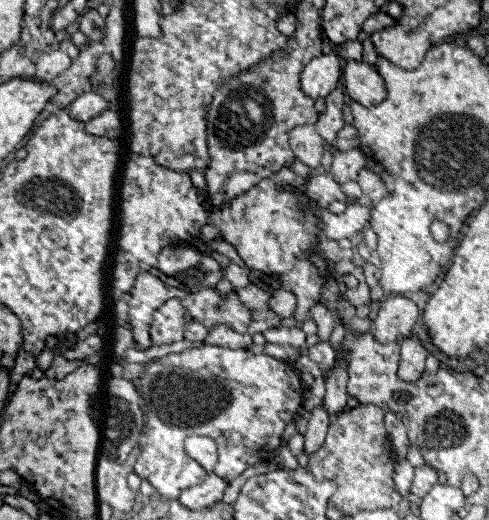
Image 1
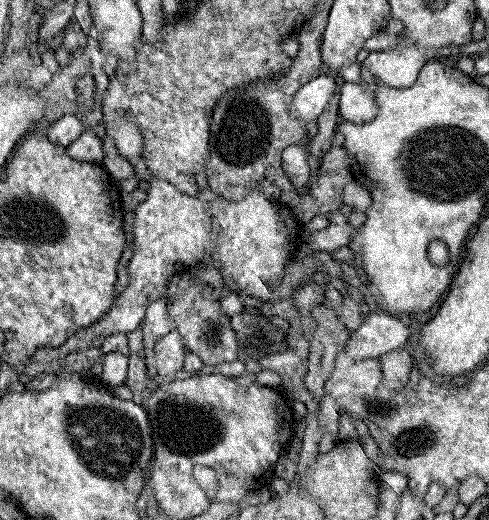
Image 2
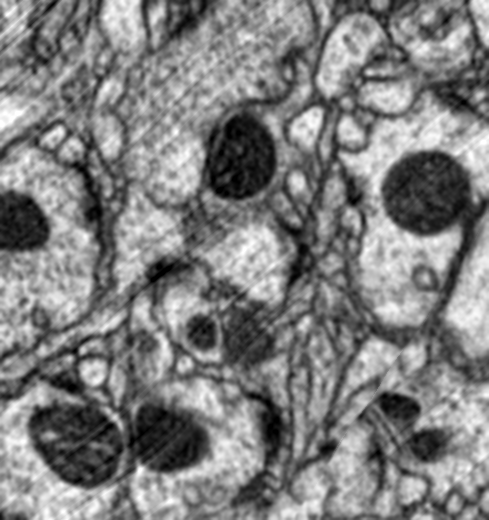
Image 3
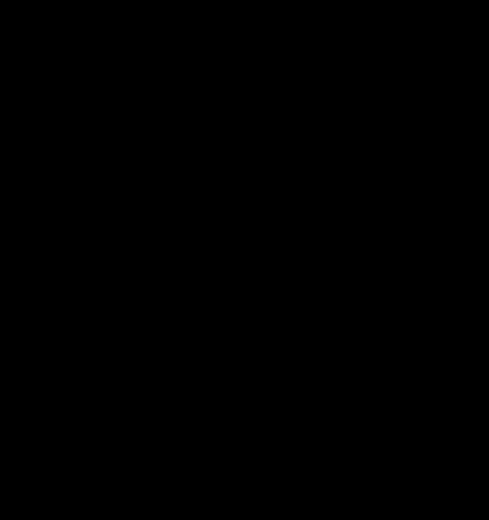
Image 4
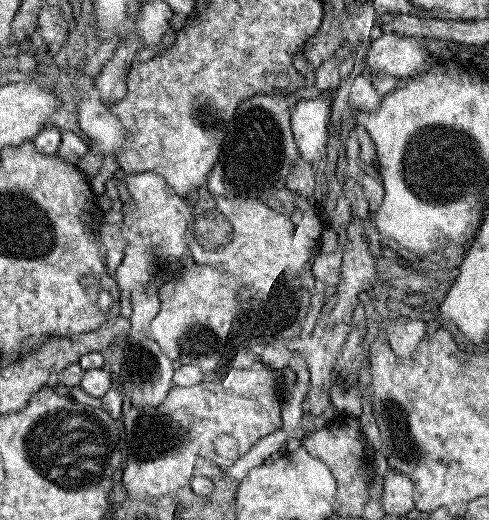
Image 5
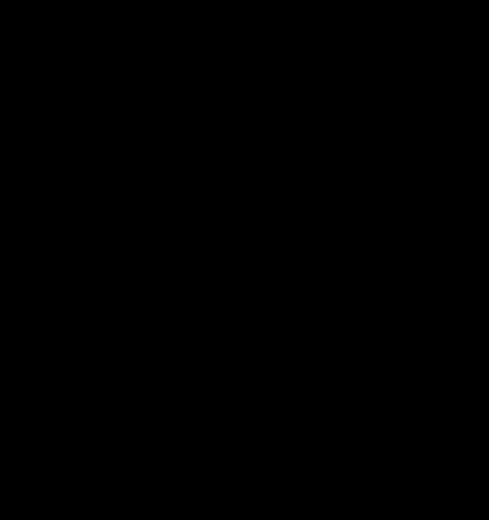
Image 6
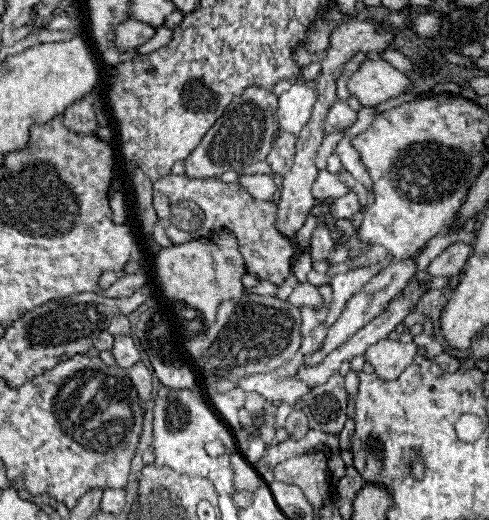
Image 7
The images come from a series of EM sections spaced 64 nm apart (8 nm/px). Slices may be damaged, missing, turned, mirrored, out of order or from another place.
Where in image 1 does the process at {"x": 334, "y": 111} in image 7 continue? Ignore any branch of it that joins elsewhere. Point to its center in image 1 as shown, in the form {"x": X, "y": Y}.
{"x": 365, "y": 84}

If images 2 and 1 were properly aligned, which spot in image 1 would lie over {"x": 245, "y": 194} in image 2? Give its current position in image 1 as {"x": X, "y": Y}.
{"x": 251, "y": 181}

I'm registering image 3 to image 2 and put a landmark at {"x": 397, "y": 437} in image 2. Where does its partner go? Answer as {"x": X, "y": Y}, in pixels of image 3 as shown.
{"x": 417, "y": 439}

